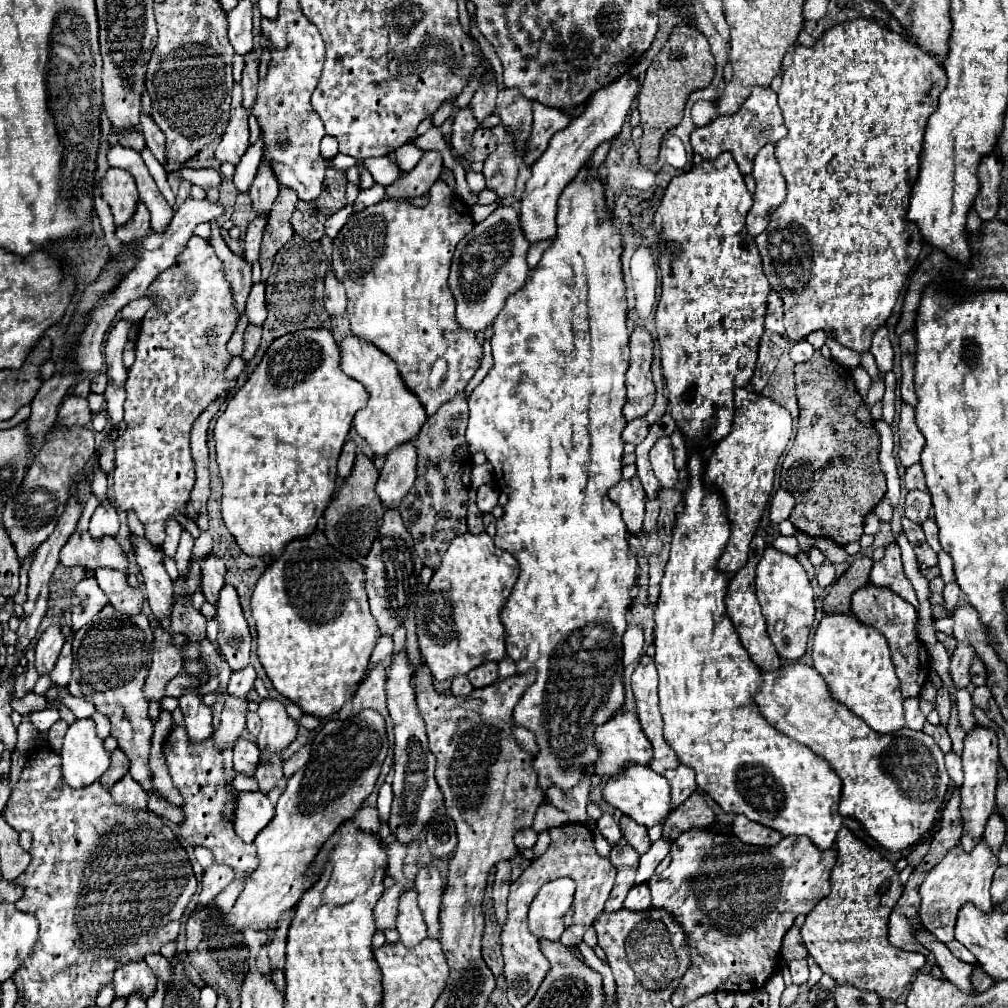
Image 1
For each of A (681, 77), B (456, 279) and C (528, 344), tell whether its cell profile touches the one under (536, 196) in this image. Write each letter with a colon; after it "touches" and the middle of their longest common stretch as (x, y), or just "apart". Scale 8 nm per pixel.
A: touches (637, 92)
B: touches (522, 229)
C: touches (560, 195)

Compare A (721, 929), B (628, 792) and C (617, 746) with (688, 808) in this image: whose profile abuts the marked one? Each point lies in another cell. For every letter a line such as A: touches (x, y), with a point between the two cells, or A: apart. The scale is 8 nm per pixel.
A: touches (691, 828)
B: touches (666, 817)
C: apart

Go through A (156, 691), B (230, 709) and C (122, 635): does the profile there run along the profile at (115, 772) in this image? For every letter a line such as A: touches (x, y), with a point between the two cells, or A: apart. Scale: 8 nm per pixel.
A: apart
B: apart
C: touches (126, 756)

